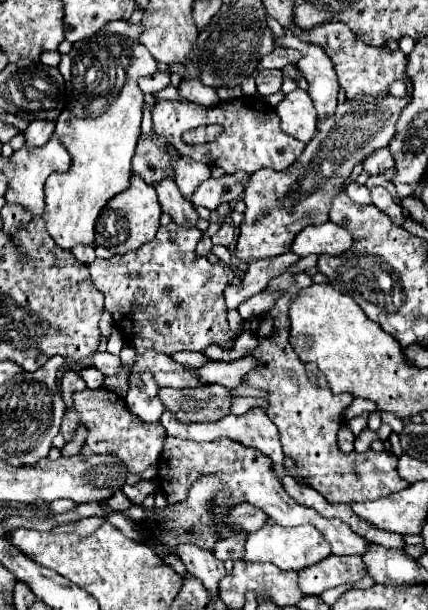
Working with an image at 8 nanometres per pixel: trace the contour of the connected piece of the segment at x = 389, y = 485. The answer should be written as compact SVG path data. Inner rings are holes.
M280 273L278 277L270 279L264 293L280 293L280 299L276 299L274 307L262 315L258 321L258 329L254 337L258 339L258 345L248 353L248 357L256 359L256 367L244 377L244 385L256 387L266 391L264 397L268 401L268 407L264 413L270 417L270 421L280 431L280 441L284 447L284 455L294 459L298 469L296 477L310 483L318 493L322 493L330 503L350 503L350 501L374 501L380 497L386 497L394 491L400 491L408 487L404 479L398 477L396 465L398 457L382 451L366 451L366 453L352 453L346 455L338 451L338 429L344 425L344 409L352 403L352 393L332 395L326 387L326 379L322 379L322 371L314 367L314 363L302 363L298 355L294 355L290 343L288 343L288 331L290 321L286 319L290 299L304 287L310 287L312 279L304 273ZM286 325L286 345L282 339L282 331Z

